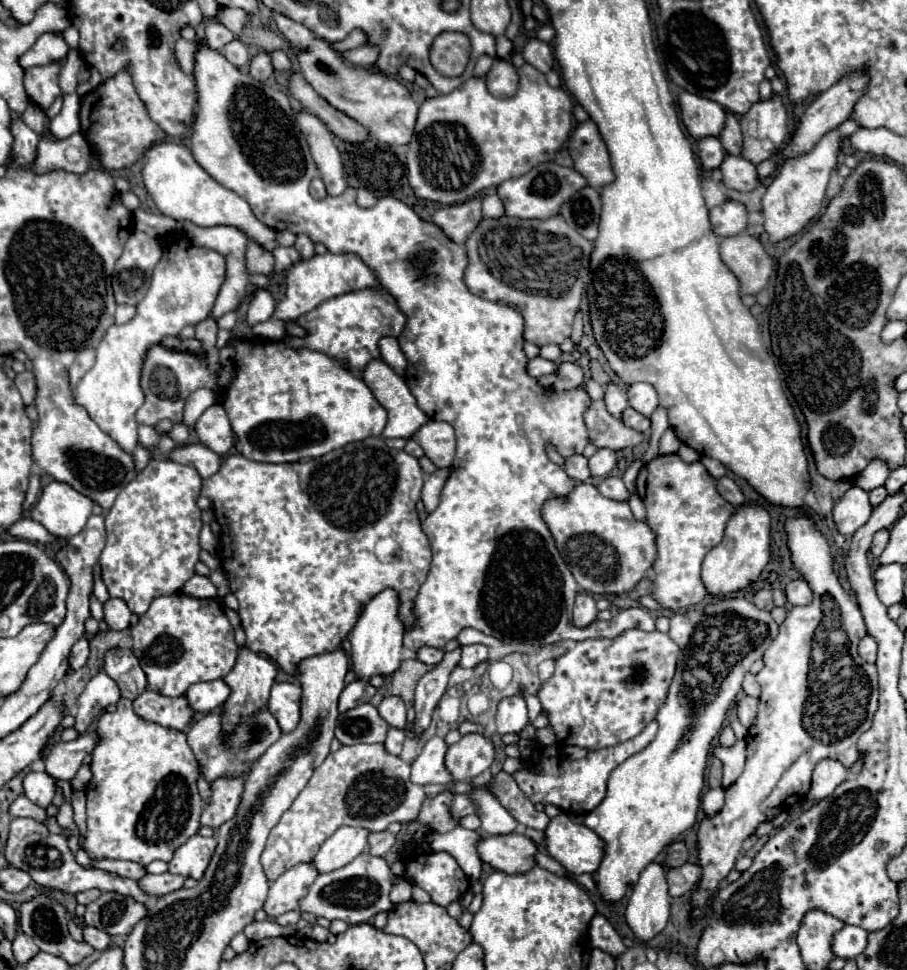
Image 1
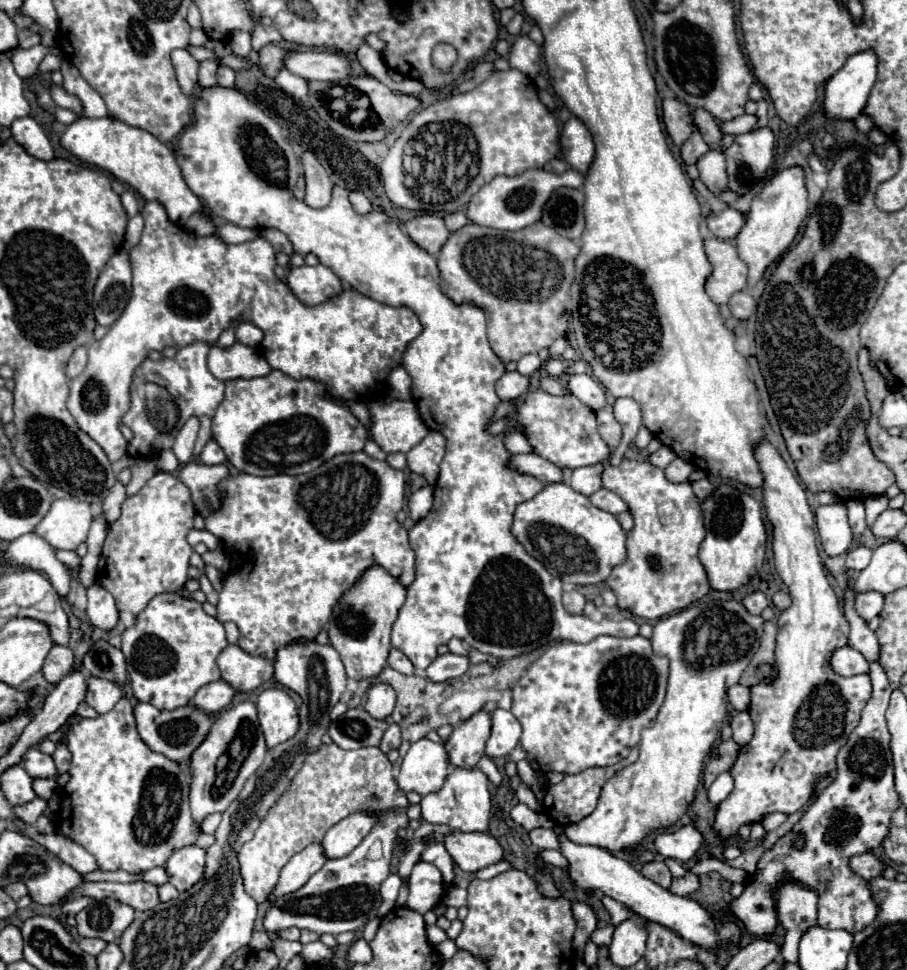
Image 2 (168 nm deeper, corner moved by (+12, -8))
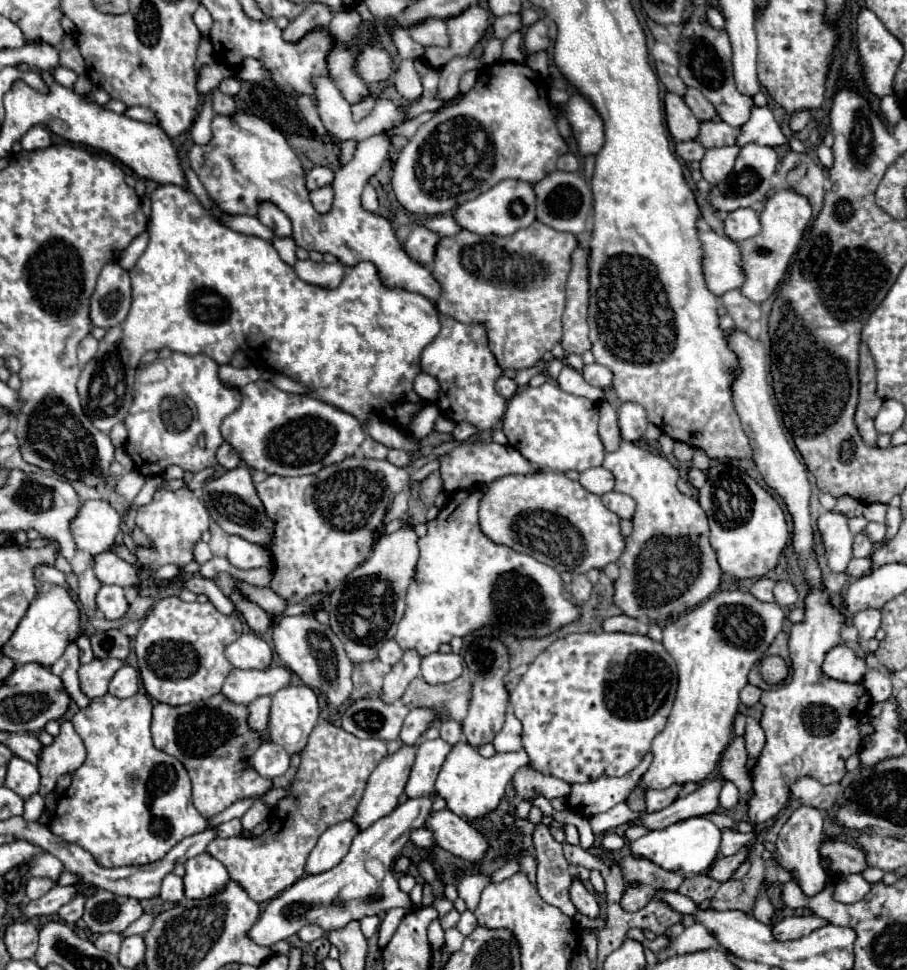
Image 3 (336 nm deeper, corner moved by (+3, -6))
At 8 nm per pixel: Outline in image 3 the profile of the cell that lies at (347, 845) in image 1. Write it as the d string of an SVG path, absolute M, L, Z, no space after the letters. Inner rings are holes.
M401 744L399 750L395 754L389 754L385 756L379 766L371 772L369 776L369 782L367 782L367 788L365 788L365 794L361 798L361 804L353 816L353 820L359 824L361 830L369 828L373 822L377 822L379 818L391 814L397 806L397 800L399 796L403 794L405 790L405 784L407 784L407 778L409 778L409 772L411 772L411 766L415 762L415 754L417 754L417 746L407 746L407 744Z

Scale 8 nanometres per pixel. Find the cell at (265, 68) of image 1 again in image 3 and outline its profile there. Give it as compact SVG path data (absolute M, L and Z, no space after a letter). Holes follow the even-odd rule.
M311 2L285 30L283 30L283 36L285 40L289 42L297 42L301 40L311 28L317 28L317 26L327 26L333 18L333 10L329 10L329 6L321 4L321 2Z

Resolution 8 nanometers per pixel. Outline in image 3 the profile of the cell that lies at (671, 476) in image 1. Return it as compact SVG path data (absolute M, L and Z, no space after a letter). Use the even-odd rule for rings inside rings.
M621 440L615 452L605 454L603 466L613 472L615 490L631 496L637 504L631 518L633 532L625 538L625 550L617 560L621 574L615 580L613 604L625 616L667 622L707 600L719 586L721 568L709 544L707 516L695 498L677 490L679 472L673 464L659 454Z

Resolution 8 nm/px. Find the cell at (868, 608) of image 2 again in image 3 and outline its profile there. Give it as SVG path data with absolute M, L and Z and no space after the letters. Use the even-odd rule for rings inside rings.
M863 610L863 612L853 616L853 626L857 628L861 640L875 638L879 624L881 624L881 612L879 610Z

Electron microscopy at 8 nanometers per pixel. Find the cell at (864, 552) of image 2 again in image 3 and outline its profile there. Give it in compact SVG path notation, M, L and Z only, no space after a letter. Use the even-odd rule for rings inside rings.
M853 558L845 568L845 574L853 576L853 578L861 578L869 572L871 572L871 560L869 558Z

